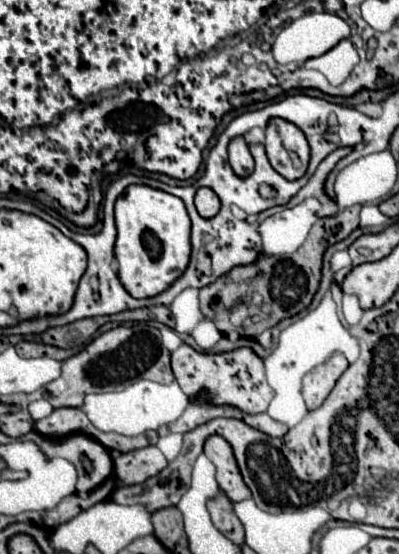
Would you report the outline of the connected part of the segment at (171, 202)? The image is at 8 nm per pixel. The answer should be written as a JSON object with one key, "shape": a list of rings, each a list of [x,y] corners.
{"shape":[[[129,186],[115,202],[119,280],[133,298],[153,298],[165,292],[189,266],[191,220],[181,198],[149,186]]]}

